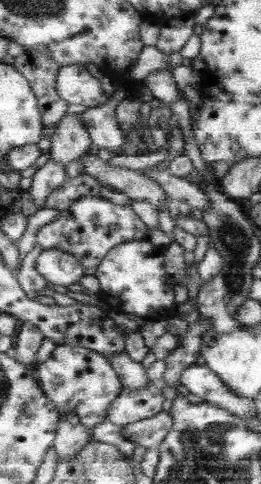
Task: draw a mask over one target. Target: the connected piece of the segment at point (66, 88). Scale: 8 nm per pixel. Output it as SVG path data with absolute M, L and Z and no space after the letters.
M62 65L58 74L58 91L69 106L98 107L111 100L111 96L107 97L103 92L101 82L87 72L86 65Z

